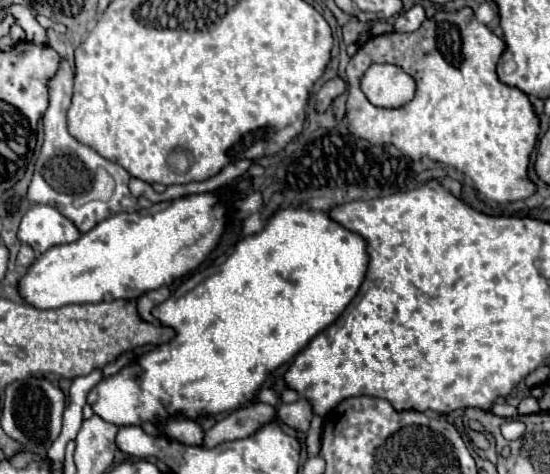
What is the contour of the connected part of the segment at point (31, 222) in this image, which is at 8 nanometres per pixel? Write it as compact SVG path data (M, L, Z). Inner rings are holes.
M33 205L19 225L19 241L33 247L37 253L45 253L55 241L77 241L79 229L71 219L61 215L51 205Z

